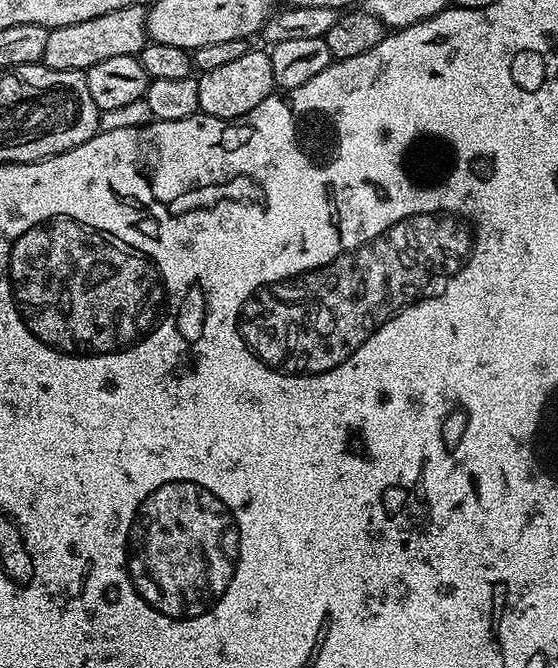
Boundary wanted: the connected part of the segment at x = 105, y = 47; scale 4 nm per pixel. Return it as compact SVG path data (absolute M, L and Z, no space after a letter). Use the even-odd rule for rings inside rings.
M138 2L122 10L107 12L98 18L86 18L86 22L74 22L70 26L48 29L42 63L50 70L84 72L90 66L98 66L98 62L106 58L139 57L147 43L148 13L145 5Z

